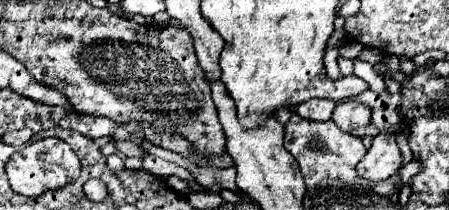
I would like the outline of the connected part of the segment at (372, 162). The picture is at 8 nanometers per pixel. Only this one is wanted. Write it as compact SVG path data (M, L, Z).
M378 134L364 160L356 166L358 176L370 182L384 182L402 166L402 156L394 134Z

